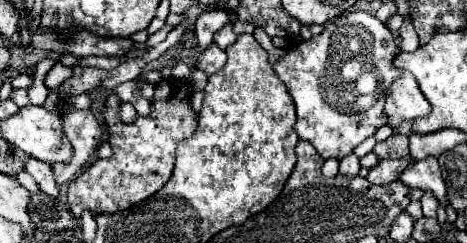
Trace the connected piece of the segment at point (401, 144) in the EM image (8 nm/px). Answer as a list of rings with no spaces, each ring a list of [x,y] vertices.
[[[392,134],[388,140],[376,144],[374,154],[380,160],[386,160],[386,158],[406,158],[408,156],[408,136]]]

